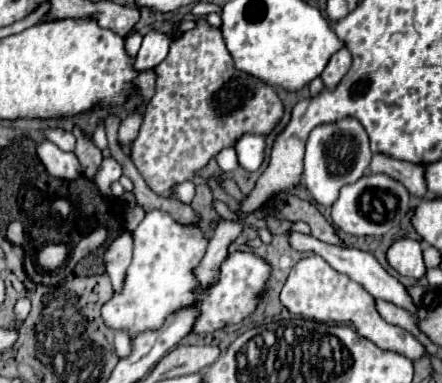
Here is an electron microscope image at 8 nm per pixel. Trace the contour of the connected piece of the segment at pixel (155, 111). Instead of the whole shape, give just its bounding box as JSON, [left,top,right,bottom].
[131,18,283,196]

